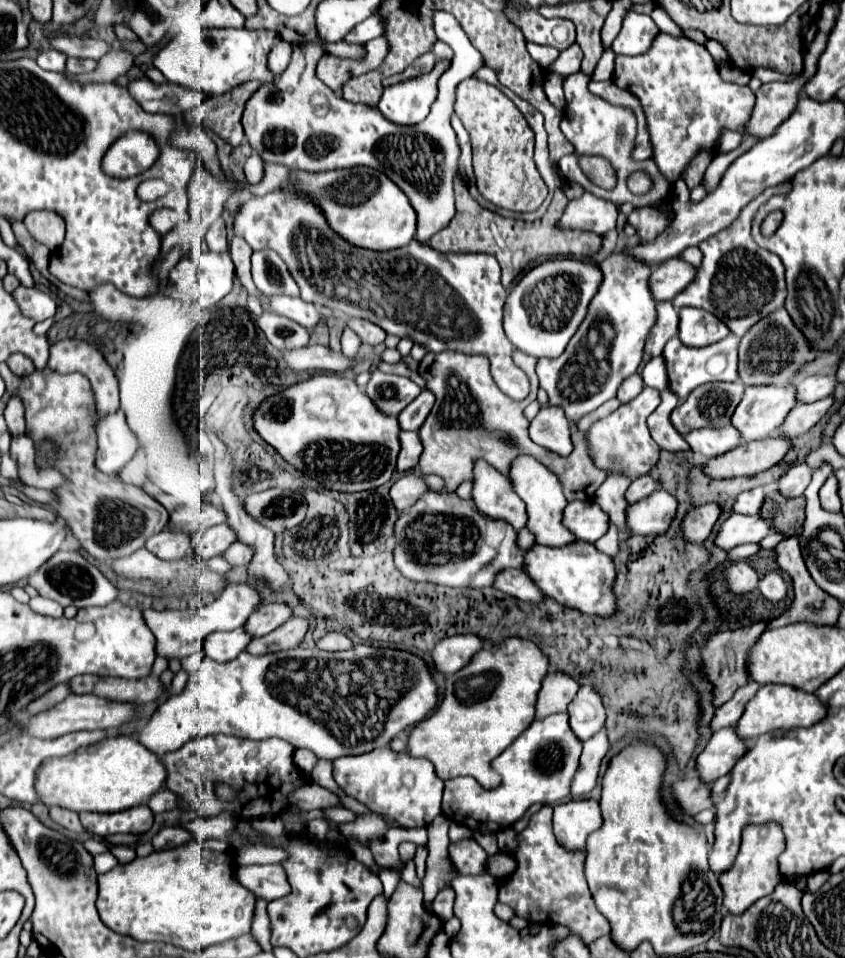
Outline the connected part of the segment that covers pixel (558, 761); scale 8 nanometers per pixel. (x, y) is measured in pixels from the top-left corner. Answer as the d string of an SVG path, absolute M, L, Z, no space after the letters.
M568 713L536 719L500 757L494 759L494 771L502 777L502 783L496 789L480 787L474 777L456 777L444 783L442 815L450 815L450 819L466 819L458 823L472 831L490 829L498 833L516 823L516 819L520 819L534 803L554 805L566 801L570 797L568 791L578 769L580 753L582 743L572 735Z

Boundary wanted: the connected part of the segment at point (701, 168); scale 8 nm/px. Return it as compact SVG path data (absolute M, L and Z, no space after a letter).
M702 151L702 153L696 155L696 157L692 159L692 163L684 169L684 177L686 177L688 189L694 189L694 187L698 187L698 185L702 183L704 171L706 171L706 167L710 165L710 161L712 161L712 155L710 155L708 151Z

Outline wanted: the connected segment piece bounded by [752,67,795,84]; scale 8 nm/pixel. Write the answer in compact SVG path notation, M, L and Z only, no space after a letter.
M758 67L756 69L753 69L752 76L758 77L758 79L760 79L763 84L776 81L789 81L790 79L793 79L795 77L795 75L783 75L781 73L778 73L777 71L774 71L773 69L768 69L766 67Z

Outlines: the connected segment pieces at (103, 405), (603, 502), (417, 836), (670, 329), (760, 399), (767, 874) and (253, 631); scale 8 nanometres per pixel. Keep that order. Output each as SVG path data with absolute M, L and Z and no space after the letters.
M64 339L58 341L50 347L50 361L48 361L48 369L63 374L68 373L82 373L84 377L88 377L92 391L94 391L94 407L96 407L96 423L104 417L104 415L112 415L112 411L120 409L120 397L118 397L118 381L116 375L112 371L112 367L106 363L106 359L102 357L102 353L80 339Z
M608 475L606 481L600 485L600 489L596 491L596 503L610 515L610 521L618 527L620 539L630 539L632 531L628 531L626 525L626 509L628 509L628 501L624 499L624 493L630 485L630 479L626 479L624 475Z
M388 829L380 839L372 839L368 849L372 851L378 865L392 865L402 869L402 861L398 857L398 845L402 841L411 841L418 845L426 845L428 841L427 829Z
M670 301L658 303L656 305L656 325L652 327L648 339L646 339L646 347L644 351L650 357L658 357L662 355L664 343L668 343L668 339L672 339L678 333L678 313L674 311Z
M776 385L746 387L744 397L732 415L732 425L740 431L742 443L748 443L754 439L766 439L766 437L772 437L780 429L780 423L784 423L784 419L788 417L788 411L792 411L792 407L796 407L796 405L798 403L796 403L796 387L794 385L788 385L788 387L776 387Z
M752 823L744 827L736 863L728 871L724 871L724 875L718 875L720 885L724 889L724 909L728 913L742 913L754 901L770 895L776 889L776 885L780 883L780 869L778 869L780 851L784 851L784 831L780 823L766 823L766 825Z
M282 601L264 603L248 617L244 627L248 629L252 637L262 637L262 635L272 633L276 627L286 623L290 617L292 617L292 609L286 603Z

